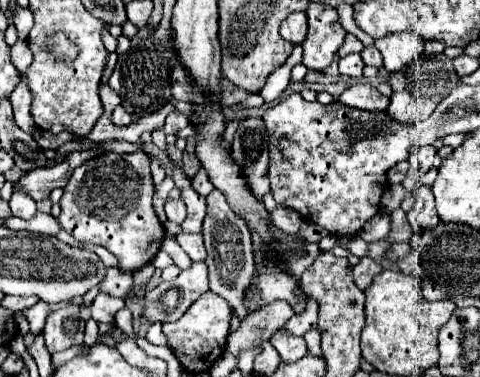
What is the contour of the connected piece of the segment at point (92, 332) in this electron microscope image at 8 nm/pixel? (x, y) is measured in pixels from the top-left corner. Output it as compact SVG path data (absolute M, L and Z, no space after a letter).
M88 320L86 322L86 336L84 336L84 350L80 354L90 352L90 348L96 344L96 340L98 340L98 324L94 320Z

